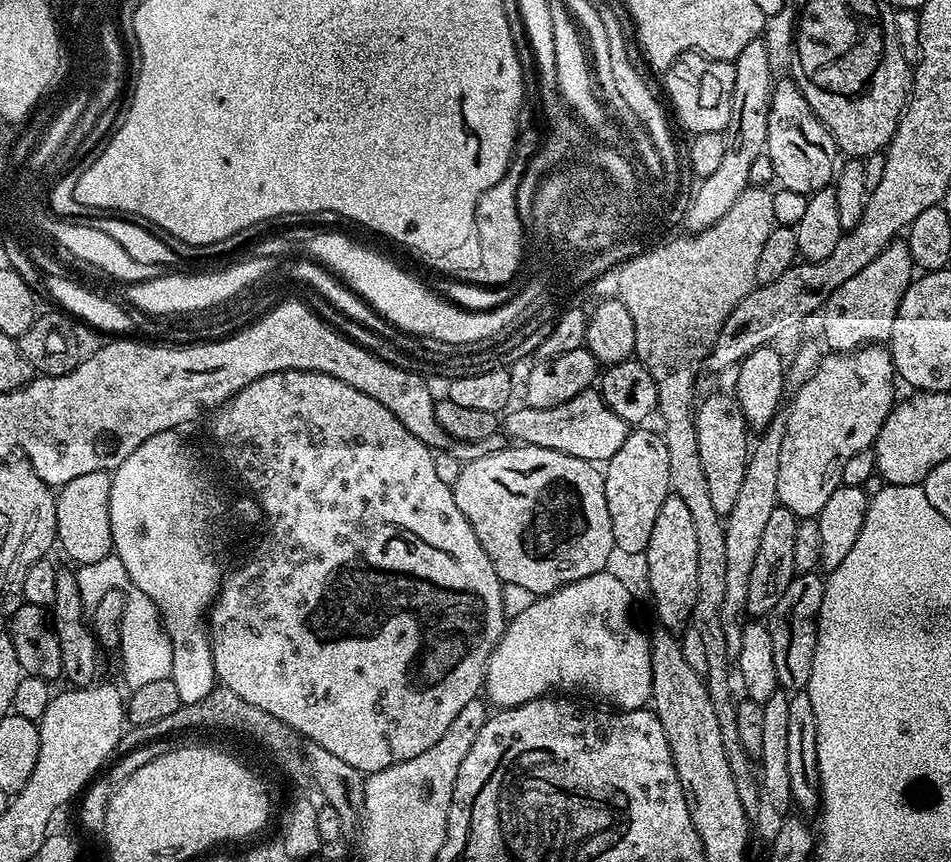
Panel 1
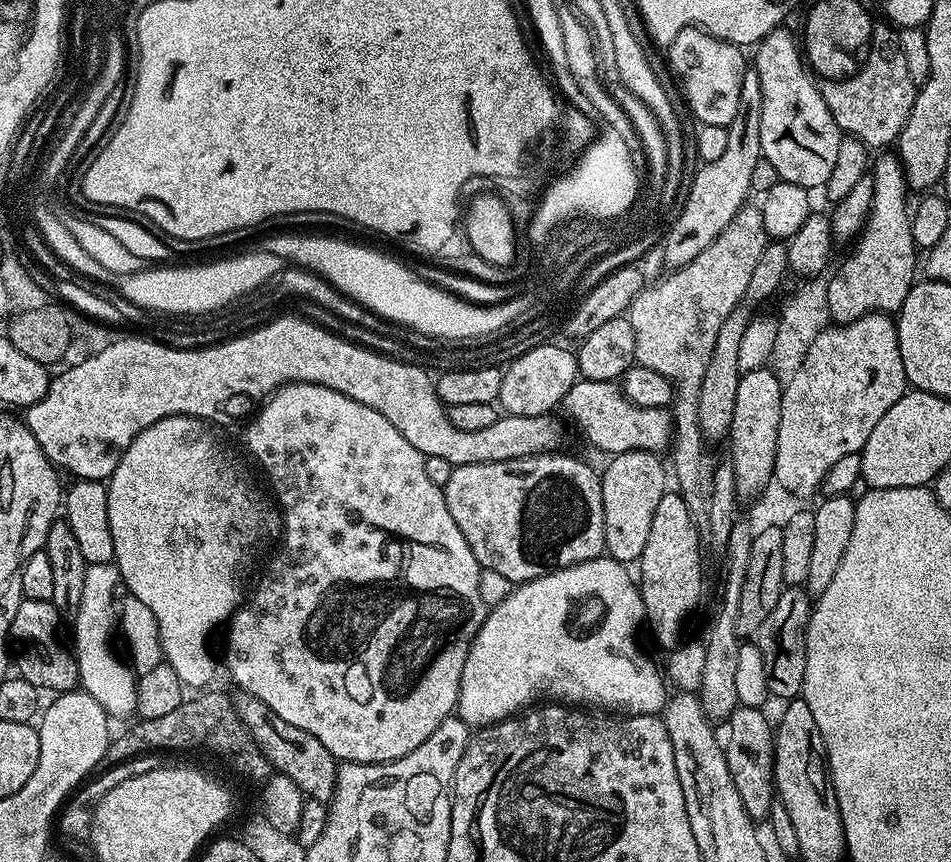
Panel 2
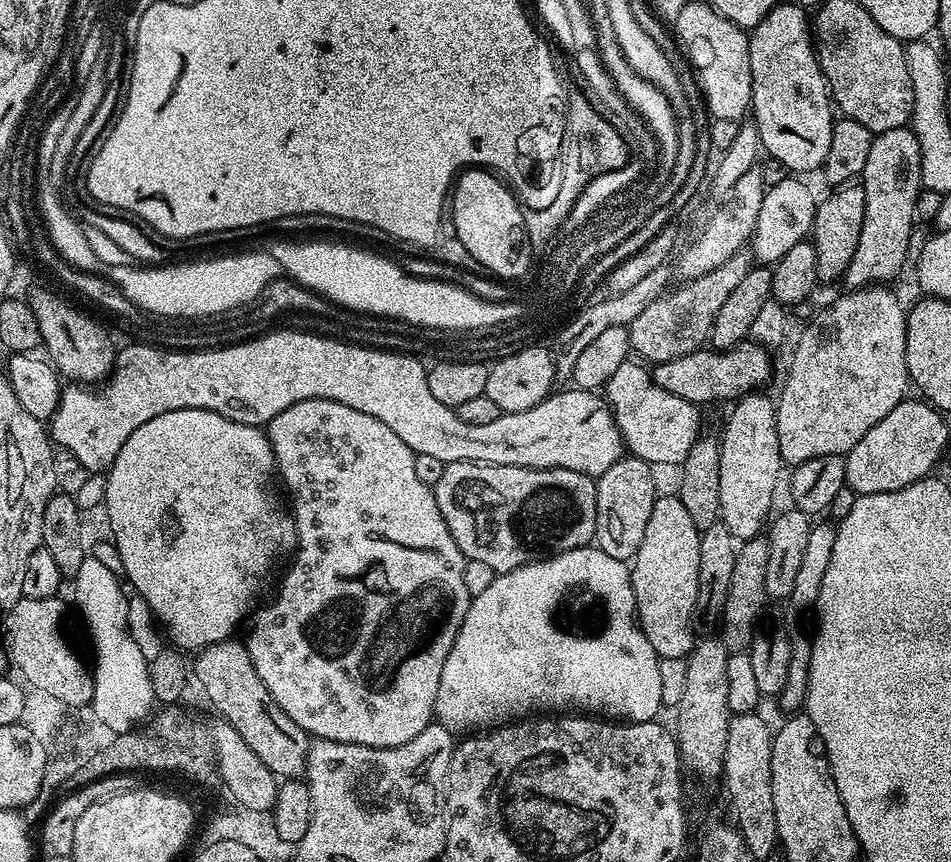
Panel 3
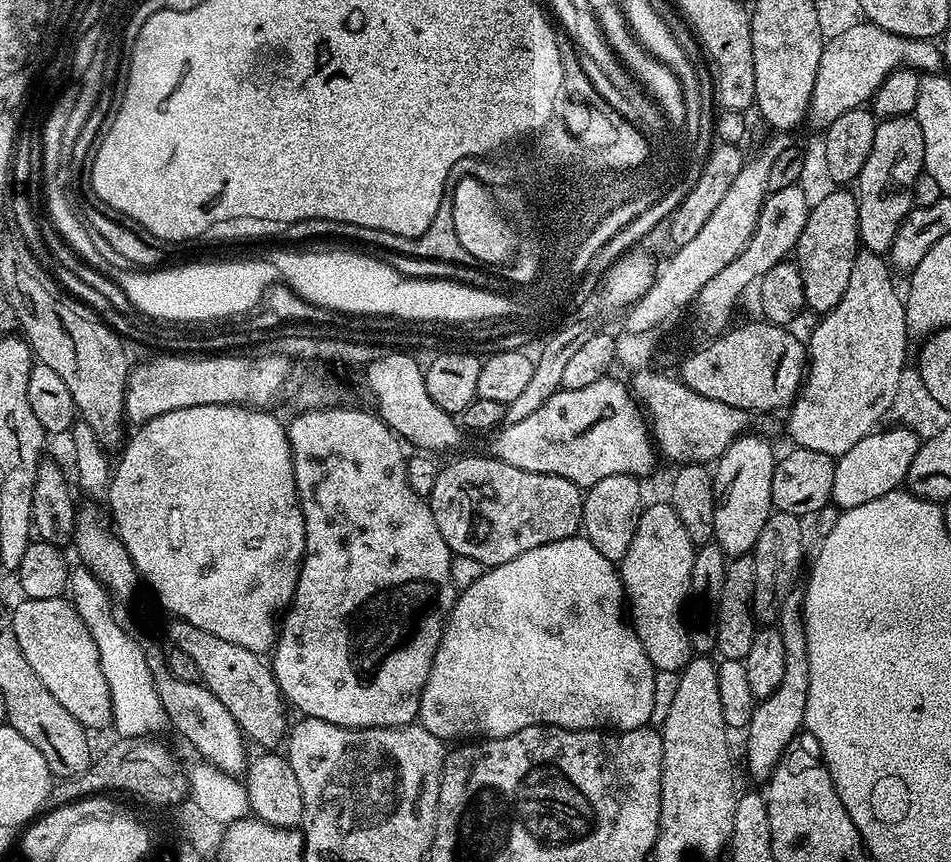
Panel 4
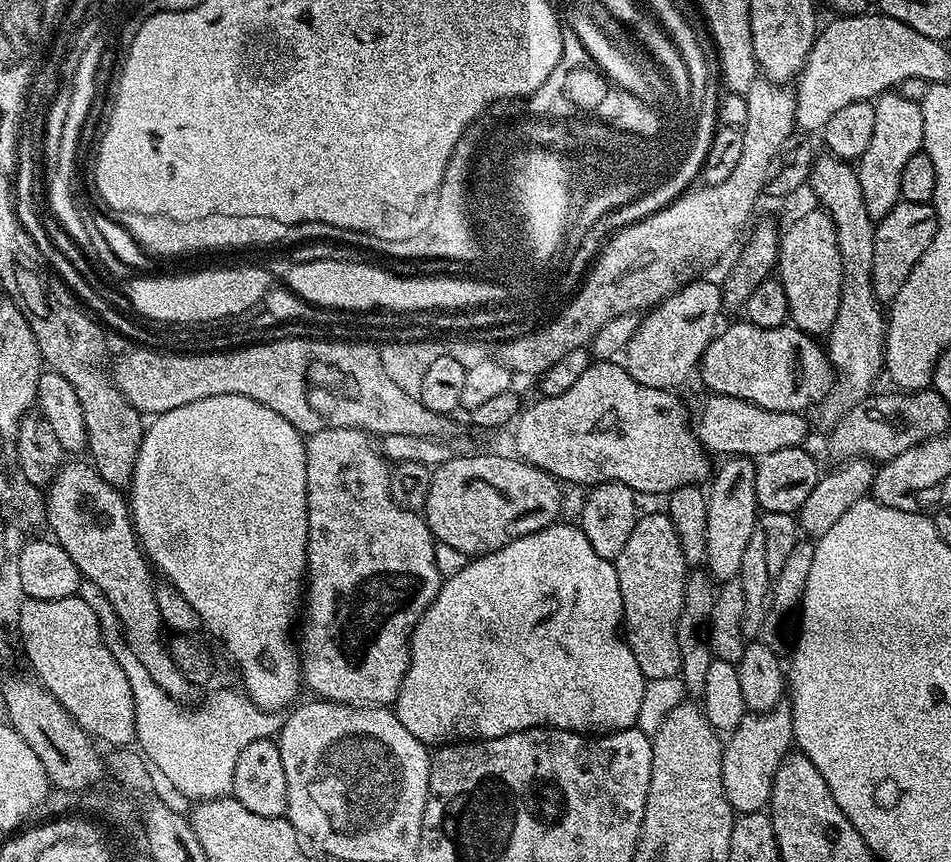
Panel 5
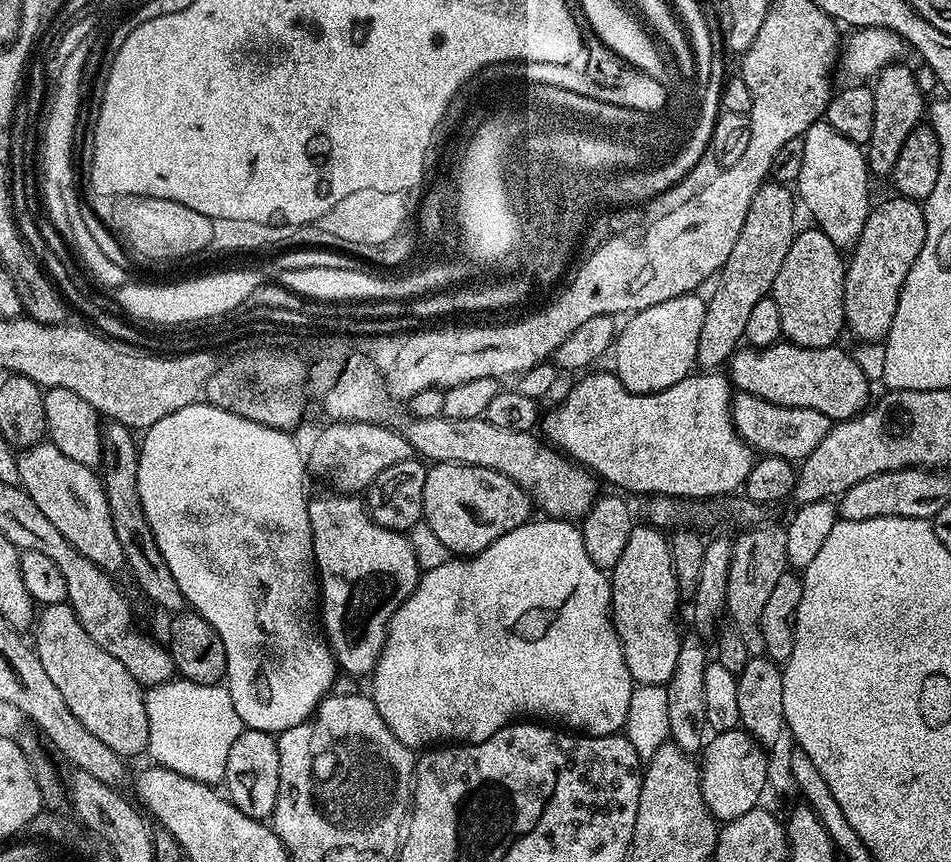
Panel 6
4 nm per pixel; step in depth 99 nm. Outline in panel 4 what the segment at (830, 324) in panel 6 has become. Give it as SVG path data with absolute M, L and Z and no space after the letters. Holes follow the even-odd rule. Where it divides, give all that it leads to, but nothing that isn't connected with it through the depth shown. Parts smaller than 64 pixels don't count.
M848 190L832 191L836 192L826 193L817 204L815 201L811 205L794 249L794 262L802 274L804 303L816 314L828 312L842 302L842 294L846 294L850 282L850 270L854 270L854 258L861 247L855 195Z

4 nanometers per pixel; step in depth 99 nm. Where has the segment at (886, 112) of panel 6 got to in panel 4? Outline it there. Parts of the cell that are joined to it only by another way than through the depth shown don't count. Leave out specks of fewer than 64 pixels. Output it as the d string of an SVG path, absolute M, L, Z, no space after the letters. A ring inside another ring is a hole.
M915 115L881 119L874 130L870 158L866 158L866 166L862 166L860 175L854 181L860 242L867 251L891 253L898 226L902 226L914 207L914 182L923 172L922 126L918 126Z

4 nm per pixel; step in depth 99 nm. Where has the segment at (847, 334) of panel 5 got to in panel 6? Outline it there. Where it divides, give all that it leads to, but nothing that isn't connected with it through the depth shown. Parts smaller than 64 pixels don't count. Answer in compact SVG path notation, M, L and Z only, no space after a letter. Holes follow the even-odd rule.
M823 118L811 124L802 139L802 170L794 185L799 203L804 203L805 210L816 219L813 220L815 227L822 229L836 248L851 250L862 234L862 226L866 226L870 211L870 173L865 149L850 142L850 138L842 138L842 134Z

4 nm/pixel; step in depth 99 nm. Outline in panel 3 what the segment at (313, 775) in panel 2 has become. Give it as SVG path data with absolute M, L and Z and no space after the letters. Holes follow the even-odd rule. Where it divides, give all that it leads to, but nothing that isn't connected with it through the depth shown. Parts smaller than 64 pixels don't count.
M236 638L221 640L218 644L205 644L199 649L201 652L194 660L194 680L200 683L200 688L204 691L204 696L220 711L219 719L225 724L234 726L238 734L242 734L242 742L254 750L258 756L269 767L277 778L300 778L305 775L308 767L308 752L312 742L307 732L274 702L274 694L266 690L265 683L258 676L258 670L254 668L254 662L250 660L250 654L243 643L240 644Z

